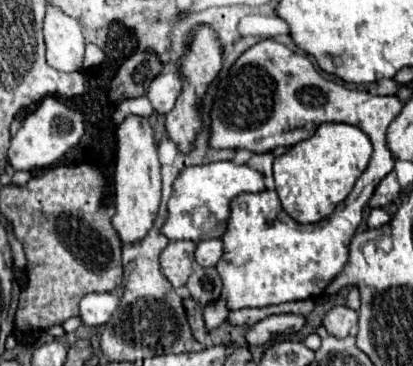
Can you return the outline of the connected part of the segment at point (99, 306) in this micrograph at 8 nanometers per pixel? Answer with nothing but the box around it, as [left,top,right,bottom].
[80,293,118,327]

